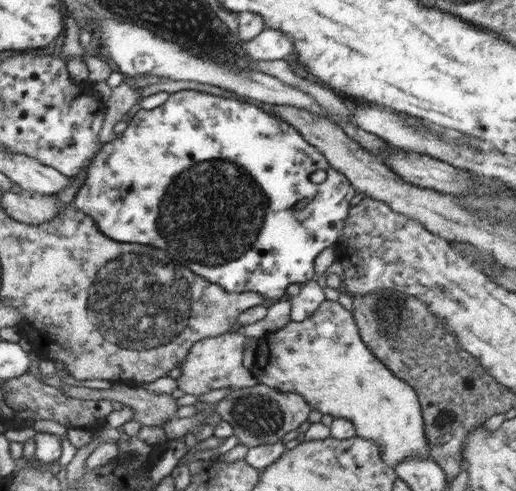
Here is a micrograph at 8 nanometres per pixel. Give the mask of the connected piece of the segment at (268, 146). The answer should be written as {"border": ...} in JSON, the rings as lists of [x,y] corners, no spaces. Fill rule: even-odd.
{"border":[[[179,90],[168,95],[168,98],[150,110],[139,109],[128,121],[127,128],[113,143],[108,143],[92,160],[88,168],[84,184],[75,195],[73,205],[82,212],[94,217],[97,225],[106,236],[123,243],[138,243],[162,248],[170,252],[174,261],[178,260],[184,268],[194,268],[194,273],[211,284],[220,285],[228,292],[258,292],[269,303],[269,298],[283,298],[286,286],[299,287],[300,282],[308,282],[312,278],[312,260],[318,252],[332,246],[340,236],[341,228],[349,214],[348,200],[354,196],[353,185],[349,179],[334,169],[323,153],[306,142],[292,125],[286,124],[280,117],[265,113],[262,109],[236,99],[224,98],[196,90]],[[316,170],[324,170],[326,176],[323,182],[314,184],[308,176]],[[299,200],[306,200],[310,205],[300,212],[293,211],[293,206]]]}

